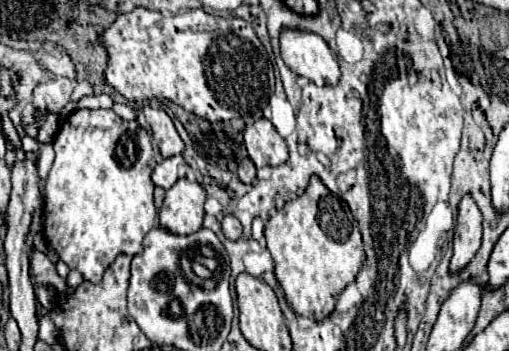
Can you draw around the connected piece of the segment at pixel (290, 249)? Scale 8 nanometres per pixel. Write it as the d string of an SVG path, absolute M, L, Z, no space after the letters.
M311 176L305 192L277 210L265 224L267 250L275 262L275 276L285 292L289 306L305 316L323 320L331 314L337 296L351 284L363 266L365 252L357 222L343 200Z

